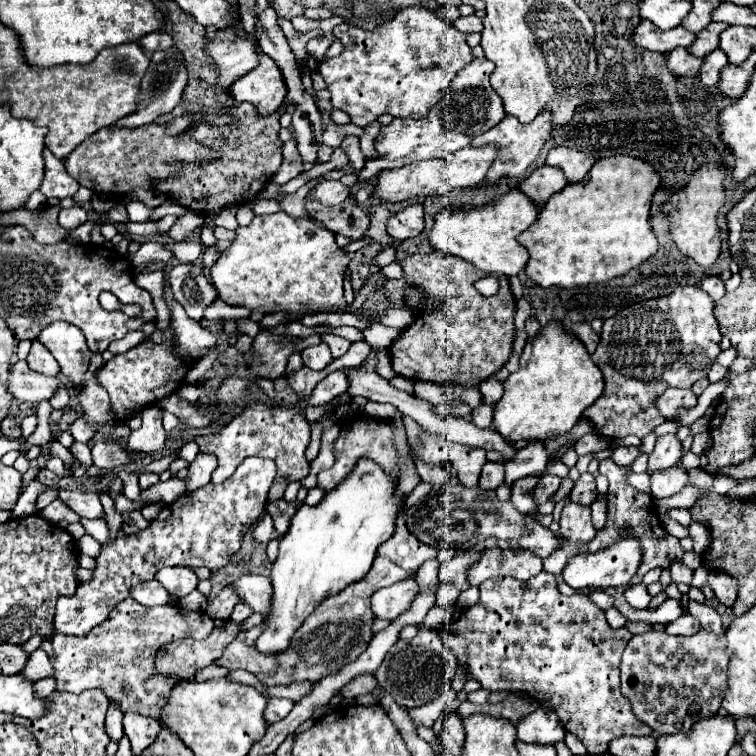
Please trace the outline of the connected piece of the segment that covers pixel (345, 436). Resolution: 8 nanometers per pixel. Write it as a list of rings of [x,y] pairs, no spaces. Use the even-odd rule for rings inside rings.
[[[353,417],[350,420],[343,421],[340,425],[340,434],[338,440],[334,442],[334,466],[328,470],[318,472],[318,488],[322,488],[324,492],[332,492],[340,482],[344,482],[344,478],[354,470],[354,466],[362,460],[362,458],[370,458],[374,460],[384,472],[388,472],[388,476],[392,476],[392,480],[400,480],[400,456],[394,444],[394,432],[396,432],[396,424],[394,420],[380,420],[380,418]]]

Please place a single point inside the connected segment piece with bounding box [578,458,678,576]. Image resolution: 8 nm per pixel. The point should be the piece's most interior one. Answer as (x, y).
(626, 506)

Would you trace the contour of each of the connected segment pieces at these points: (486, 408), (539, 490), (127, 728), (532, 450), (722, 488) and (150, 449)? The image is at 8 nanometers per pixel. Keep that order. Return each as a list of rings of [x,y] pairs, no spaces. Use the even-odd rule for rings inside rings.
[[[482,404],[472,410],[472,422],[476,426],[492,426],[492,412],[494,412],[492,404]]]
[[[550,474],[540,476],[540,484],[536,486],[536,494],[542,496],[544,500],[548,500],[548,498],[552,498],[552,496],[556,494],[560,482],[562,482],[562,480],[560,480],[558,476],[550,476]]]
[[[128,712],[128,714],[124,714],[124,732],[130,738],[132,752],[140,754],[158,736],[160,722],[154,718],[146,718],[146,716]]]
[[[530,442],[526,448],[516,450],[512,460],[504,462],[504,470],[506,470],[506,486],[512,486],[512,482],[516,478],[522,476],[532,476],[532,474],[540,474],[546,470],[546,450],[544,450],[544,442]]]
[[[718,474],[716,478],[714,478],[714,486],[710,488],[712,492],[716,492],[716,494],[726,494],[730,488],[734,488],[736,484],[740,484],[740,480],[738,478],[732,478],[732,476],[726,476],[726,474]]]
[[[148,408],[148,412],[140,412],[142,426],[134,430],[126,442],[130,452],[144,452],[144,454],[162,454],[166,446],[166,430],[162,426],[162,410]]]

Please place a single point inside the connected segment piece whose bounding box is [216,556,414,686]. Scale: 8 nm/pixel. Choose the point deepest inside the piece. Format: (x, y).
(339, 630)

